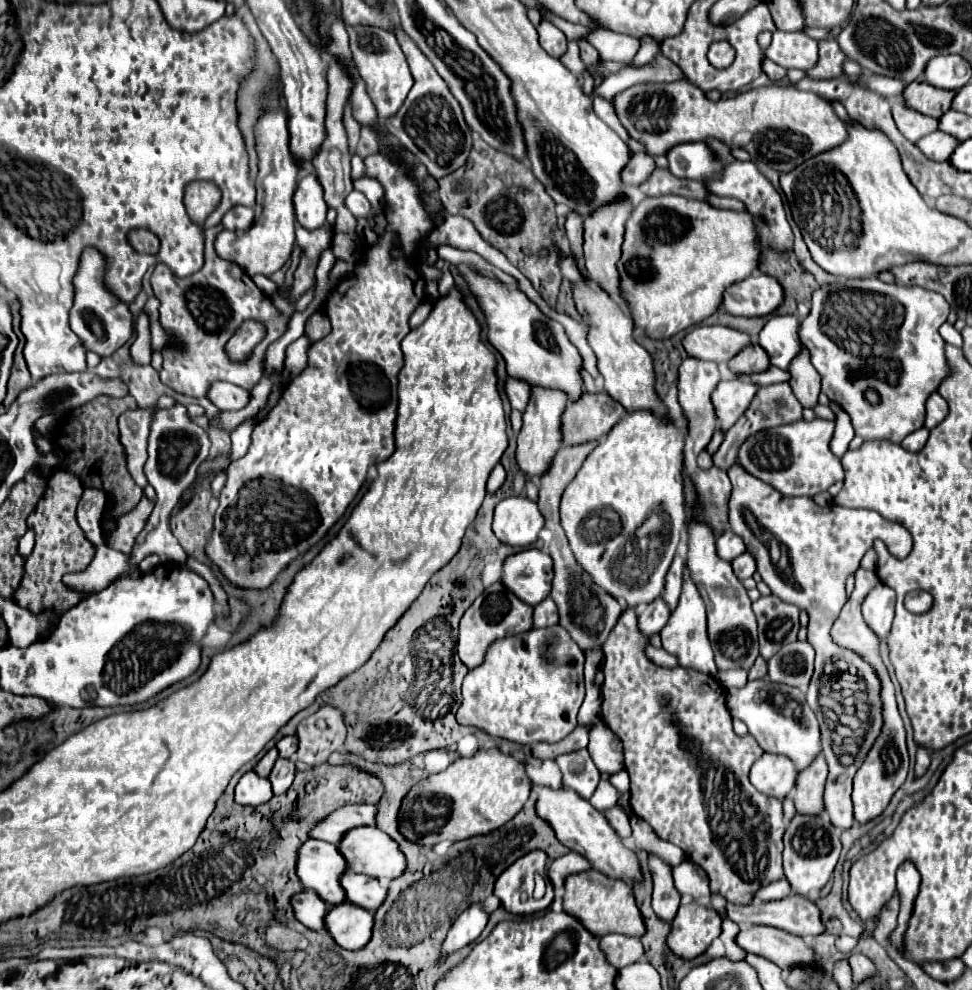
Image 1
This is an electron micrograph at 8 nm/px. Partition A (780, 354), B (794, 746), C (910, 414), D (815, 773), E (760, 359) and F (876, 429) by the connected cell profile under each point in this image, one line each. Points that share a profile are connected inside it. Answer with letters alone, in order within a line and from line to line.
A
B
C F
D
E

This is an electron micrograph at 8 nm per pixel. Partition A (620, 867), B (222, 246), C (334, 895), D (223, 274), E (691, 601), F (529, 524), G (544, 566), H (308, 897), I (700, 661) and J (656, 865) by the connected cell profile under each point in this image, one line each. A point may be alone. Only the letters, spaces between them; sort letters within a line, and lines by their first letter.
A
B
C
D
E I
F
G
H
J

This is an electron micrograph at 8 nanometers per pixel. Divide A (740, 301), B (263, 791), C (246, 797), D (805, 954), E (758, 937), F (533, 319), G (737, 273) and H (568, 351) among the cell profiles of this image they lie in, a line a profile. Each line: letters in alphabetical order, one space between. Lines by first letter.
A
B C
D E
F H
G

